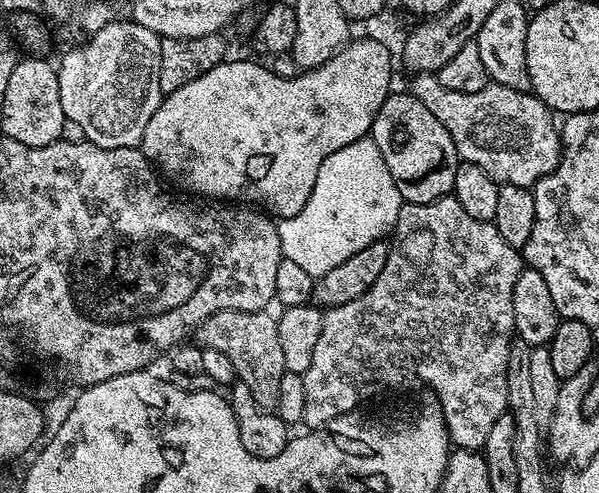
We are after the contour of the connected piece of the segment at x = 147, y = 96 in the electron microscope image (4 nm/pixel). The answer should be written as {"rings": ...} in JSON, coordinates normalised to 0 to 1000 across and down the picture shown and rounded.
{"rings":[[[189,43],[159,67],[149,87],[124,97],[97,128],[107,239],[130,245],[145,288],[165,298],[239,292],[244,254],[270,207],[264,164],[269,77],[219,43]]]}

